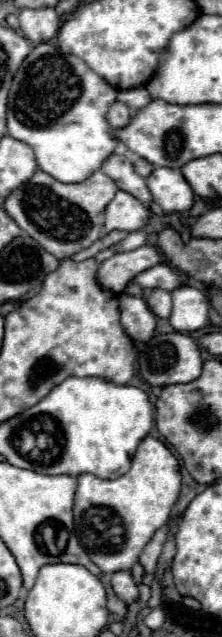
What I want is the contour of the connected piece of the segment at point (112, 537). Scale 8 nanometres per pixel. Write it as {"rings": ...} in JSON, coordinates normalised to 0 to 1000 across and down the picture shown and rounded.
{"rings":[[[676,683],[622,699],[586,739],[523,755],[450,755],[432,746],[351,749],[333,827],[396,874],[459,900],[586,896],[604,890],[694,834],[766,815],[775,793],[811,774],[811,755],[802,721],[730,692]]]}

